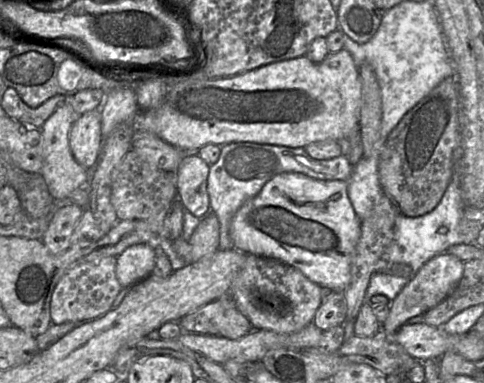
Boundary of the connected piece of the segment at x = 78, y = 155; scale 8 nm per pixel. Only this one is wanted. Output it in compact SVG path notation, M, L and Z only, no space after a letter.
M96 108L74 121L69 133L69 147L74 159L86 170L92 170L99 159L102 144L101 110Z

